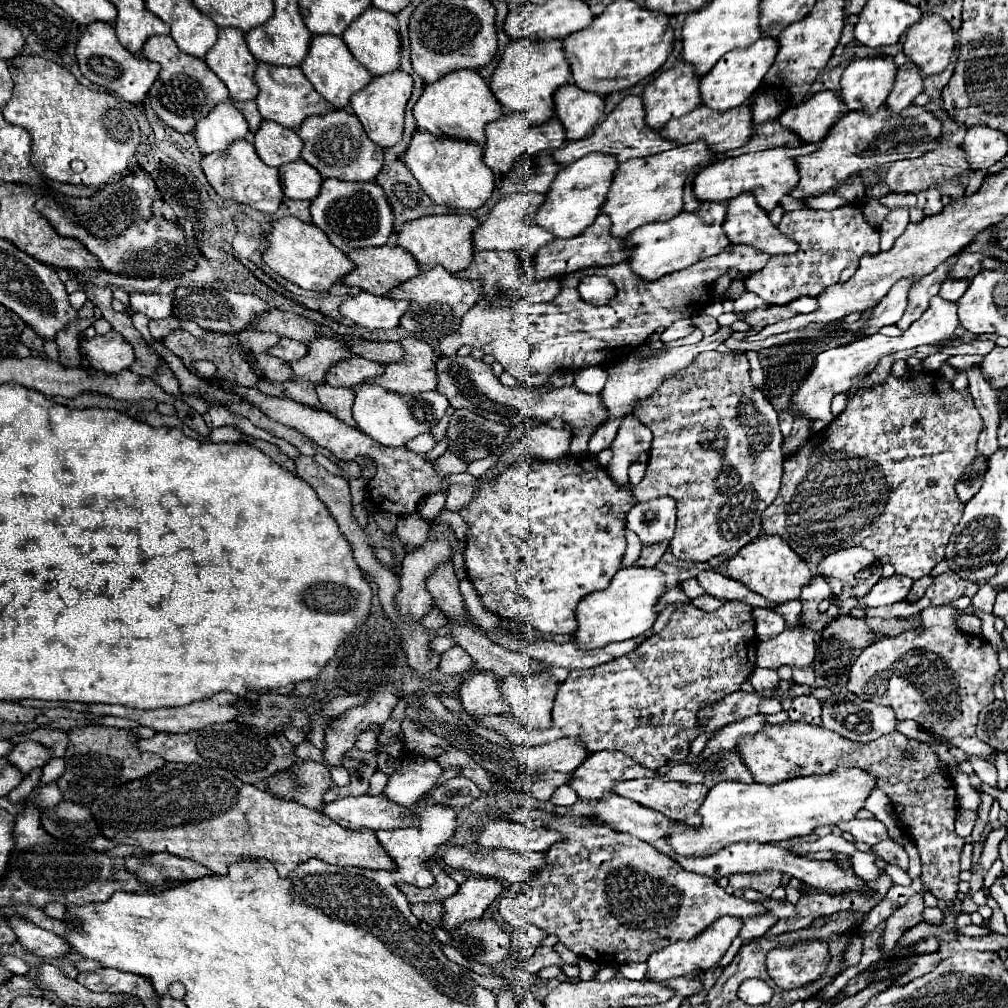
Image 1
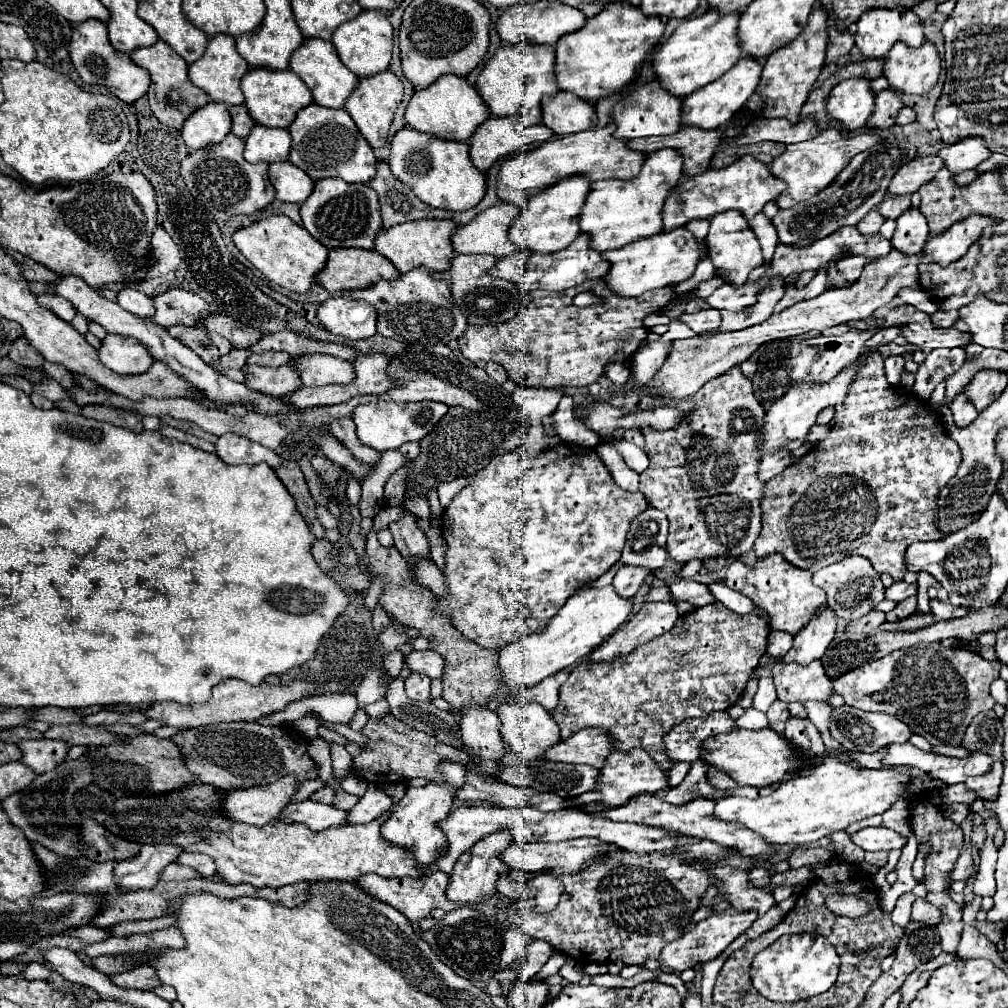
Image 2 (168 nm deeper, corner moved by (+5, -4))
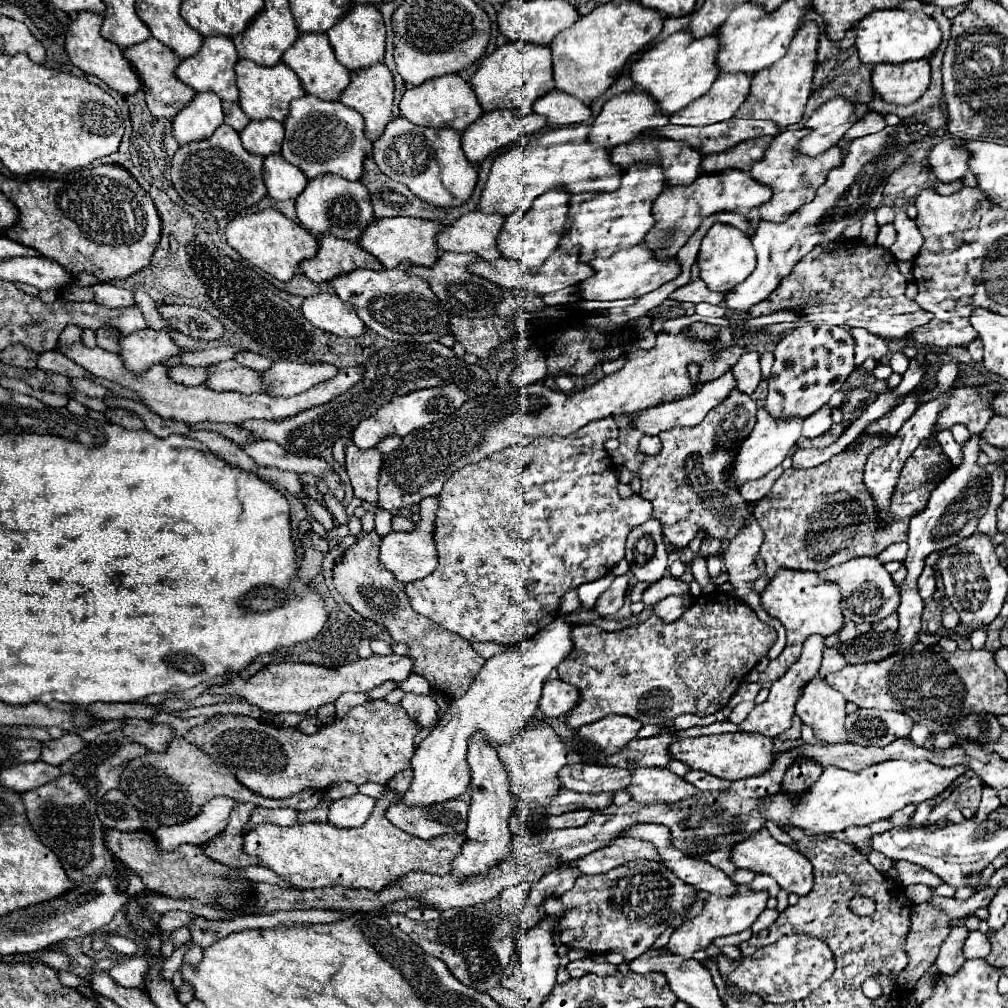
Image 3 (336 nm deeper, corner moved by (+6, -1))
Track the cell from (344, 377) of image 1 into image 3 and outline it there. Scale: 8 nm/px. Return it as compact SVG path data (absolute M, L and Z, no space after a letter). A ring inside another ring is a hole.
M277 360L269 370L261 372L261 380L269 396L295 396L335 374L337 368L331 364L297 364Z

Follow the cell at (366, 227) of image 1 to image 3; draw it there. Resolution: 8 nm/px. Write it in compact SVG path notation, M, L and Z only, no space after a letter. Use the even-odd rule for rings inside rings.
M323 174L323 176L309 180L305 190L297 196L295 204L297 204L299 222L315 236L323 234L323 232L331 232L339 238L357 242L361 232L367 228L367 224L371 224L375 220L367 188L361 182L349 182L349 180L345 180L341 176L333 176L333 174Z

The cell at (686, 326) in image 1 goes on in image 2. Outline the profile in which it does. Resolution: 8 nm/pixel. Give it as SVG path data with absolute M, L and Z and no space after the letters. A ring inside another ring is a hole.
M706 309L706 311L698 311L698 313L682 313L680 321L686 323L694 333L712 331L714 327L720 325L720 311Z

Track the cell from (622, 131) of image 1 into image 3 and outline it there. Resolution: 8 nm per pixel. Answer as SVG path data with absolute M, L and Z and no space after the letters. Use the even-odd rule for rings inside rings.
M567 126L557 128L533 138L523 146L515 146L503 154L499 154L491 166L487 184L481 192L479 210L481 212L497 212L509 216L511 212L523 208L529 210L531 202L553 190L563 188L569 194L581 192L613 192L621 184L621 168L609 162L609 150L593 148L593 142L587 138L589 126Z

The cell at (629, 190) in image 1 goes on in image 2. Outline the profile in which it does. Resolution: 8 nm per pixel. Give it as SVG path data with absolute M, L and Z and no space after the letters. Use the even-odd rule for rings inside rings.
M654 151L634 179L606 179L590 185L590 193L580 211L580 229L592 235L590 247L608 251L624 247L630 241L650 237L662 231L662 207L666 195L678 185L682 177L682 155L678 151Z

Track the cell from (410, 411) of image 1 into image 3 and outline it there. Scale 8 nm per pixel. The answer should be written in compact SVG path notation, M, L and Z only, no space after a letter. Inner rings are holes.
M443 384L443 386L437 386L437 388L425 388L425 390L411 392L407 396L395 396L375 416L361 420L361 424L353 430L353 444L359 450L369 450L369 448L375 448L377 442L381 442L385 436L391 436L391 434L407 436L409 432L413 432L417 428L423 428L425 424L435 422L441 416L453 414L467 400L469 400L469 392L465 392L463 388L457 388L457 384Z

